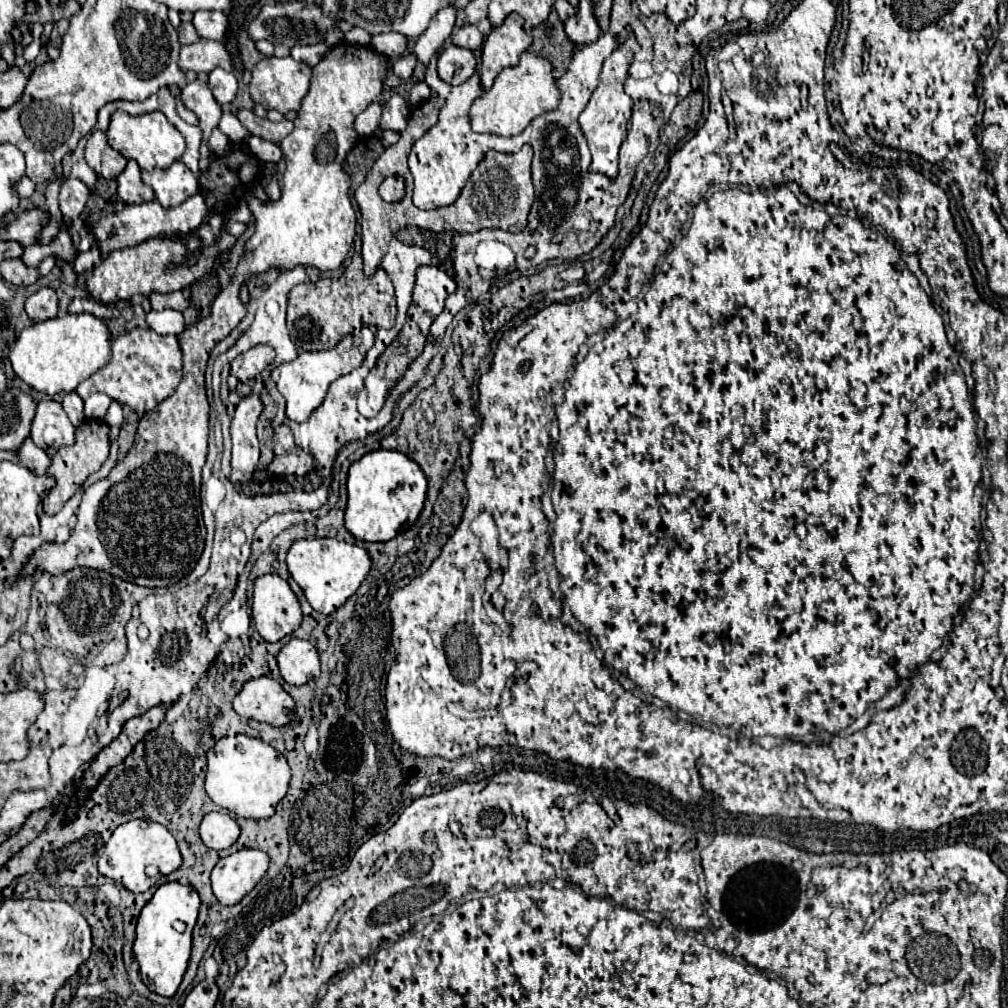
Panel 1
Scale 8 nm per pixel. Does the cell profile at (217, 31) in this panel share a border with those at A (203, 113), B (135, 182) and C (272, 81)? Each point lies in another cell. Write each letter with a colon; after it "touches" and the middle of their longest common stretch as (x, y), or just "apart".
A: apart
B: apart
C: apart

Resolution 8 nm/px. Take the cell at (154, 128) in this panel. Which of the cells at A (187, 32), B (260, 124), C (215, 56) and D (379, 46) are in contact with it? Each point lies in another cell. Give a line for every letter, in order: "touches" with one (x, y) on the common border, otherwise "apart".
A: apart
B: apart
C: apart
D: apart

